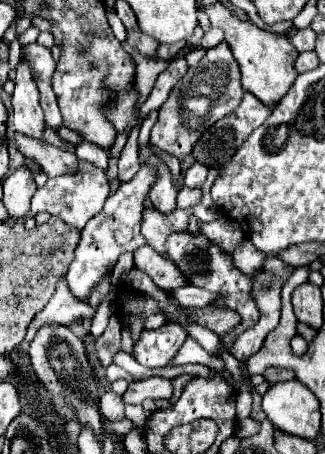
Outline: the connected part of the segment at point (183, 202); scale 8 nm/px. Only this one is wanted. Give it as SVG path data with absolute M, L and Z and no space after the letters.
M186 186L177 194L177 207L186 209L198 204L202 199L202 191L200 189L191 189Z

